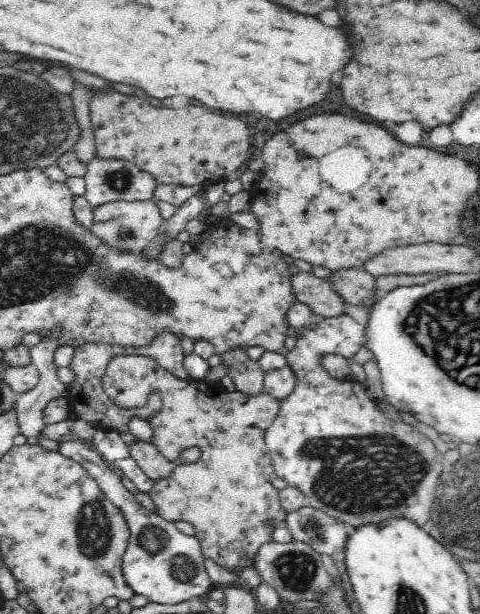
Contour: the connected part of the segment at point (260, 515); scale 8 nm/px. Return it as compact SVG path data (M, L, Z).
M172 375L164 377L164 391L158 398L163 402L163 408L153 417L149 419L154 429L154 441L153 444L162 452L164 457L167 457L170 461L180 461L180 455L192 447L198 447L200 451L200 458L196 462L196 465L180 466L174 468L174 473L165 480L157 481L154 487L149 491L149 496L156 504L157 513L168 521L188 521L195 527L195 536L202 548L203 555L206 558L211 558L215 563L220 564L224 568L232 567L232 565L240 565L240 563L253 563L254 556L256 555L258 548L262 543L270 541L270 530L273 527L266 525L267 519L276 519L281 524L282 520L286 518L287 512L280 506L280 500L278 500L279 490L272 486L270 480L275 477L273 461L266 445L265 433L268 426L274 418L278 415L279 411L279 398L272 393L268 393L265 389L258 391L258 393L242 393L241 391L234 390L228 392L220 384L211 384L198 380L186 380L181 381Z

